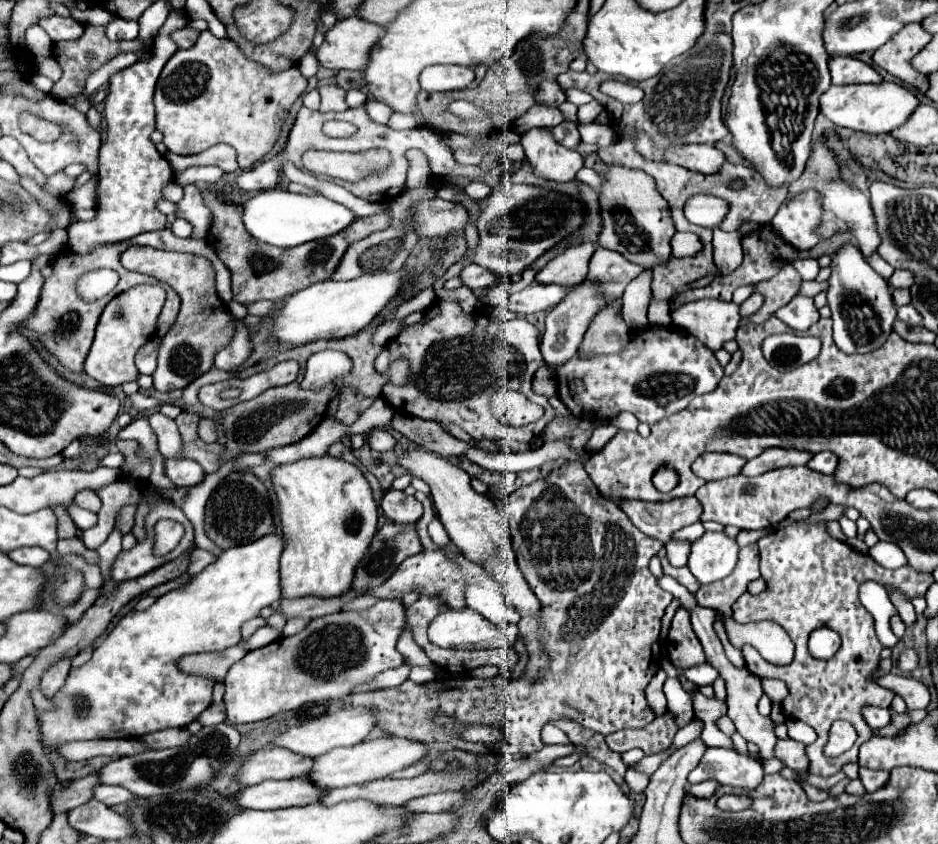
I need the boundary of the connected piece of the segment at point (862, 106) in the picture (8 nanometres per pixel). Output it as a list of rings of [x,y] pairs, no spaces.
[[[870,83],[870,85],[832,85],[820,97],[820,113],[824,113],[834,125],[848,127],[864,133],[890,133],[892,129],[904,125],[912,111],[920,107],[920,101],[914,93],[910,93],[900,83]]]

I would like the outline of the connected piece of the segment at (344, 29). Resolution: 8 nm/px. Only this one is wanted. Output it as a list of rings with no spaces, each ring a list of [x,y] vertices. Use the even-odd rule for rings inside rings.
[[[358,15],[338,21],[328,33],[322,47],[316,51],[320,65],[340,69],[364,69],[368,55],[378,39],[384,37],[386,27],[368,23]]]

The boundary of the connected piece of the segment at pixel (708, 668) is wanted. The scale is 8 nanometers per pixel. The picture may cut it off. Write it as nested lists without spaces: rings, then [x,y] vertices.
[[[702,663],[702,665],[696,665],[696,667],[688,669],[688,671],[682,671],[682,675],[686,679],[690,679],[692,683],[696,683],[698,687],[712,685],[718,679],[718,671],[712,665],[708,665],[708,663]]]

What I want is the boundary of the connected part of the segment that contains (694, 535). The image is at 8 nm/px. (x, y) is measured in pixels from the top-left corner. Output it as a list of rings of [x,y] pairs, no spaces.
[[[698,521],[698,523],[692,523],[690,527],[682,527],[680,531],[676,531],[676,535],[672,535],[672,539],[674,541],[690,541],[690,543],[694,543],[696,539],[702,537],[702,533],[704,533],[704,529],[702,529],[702,523]]]

